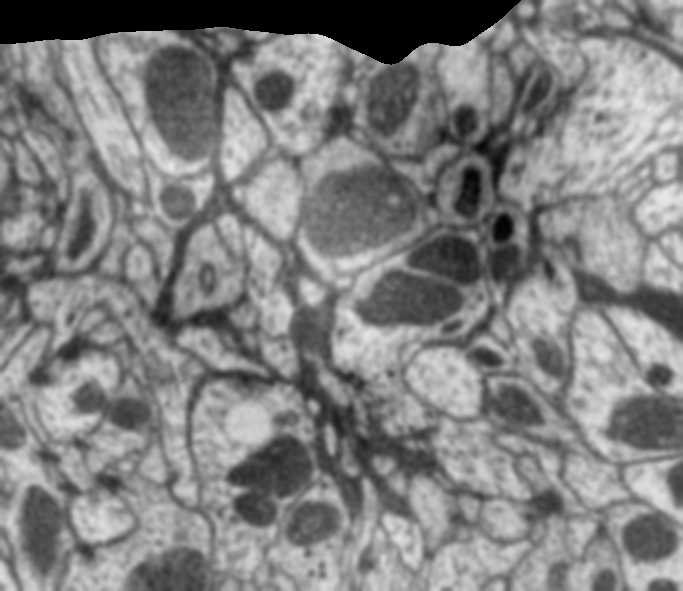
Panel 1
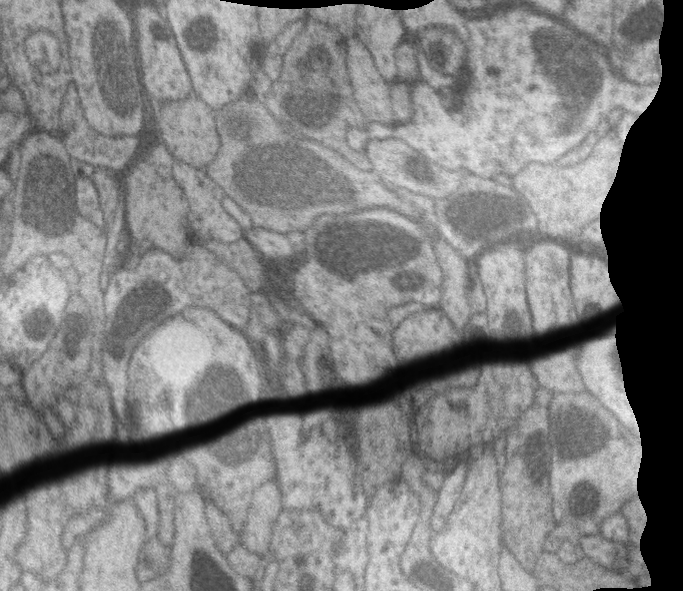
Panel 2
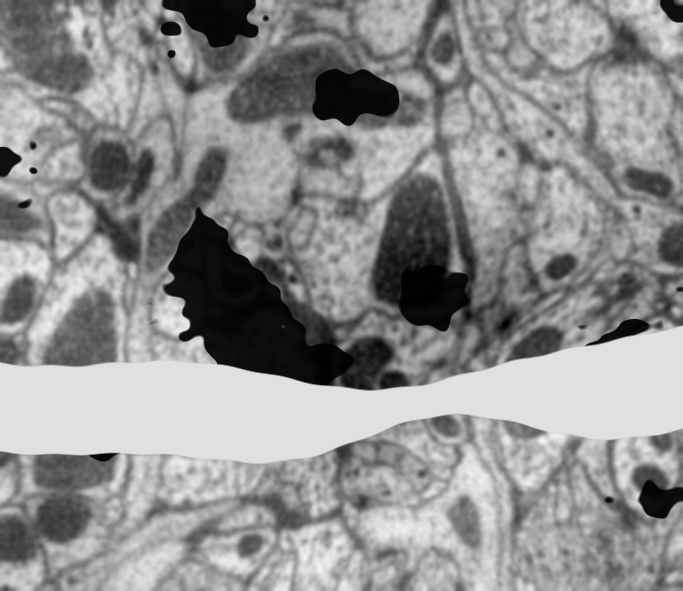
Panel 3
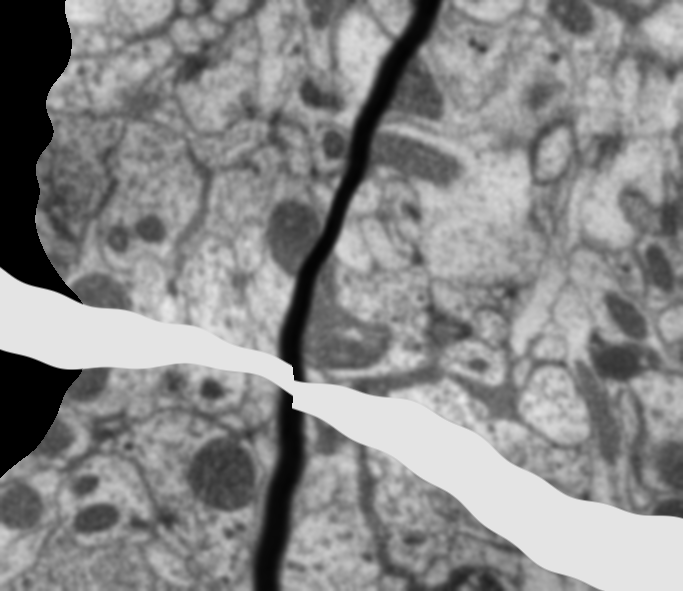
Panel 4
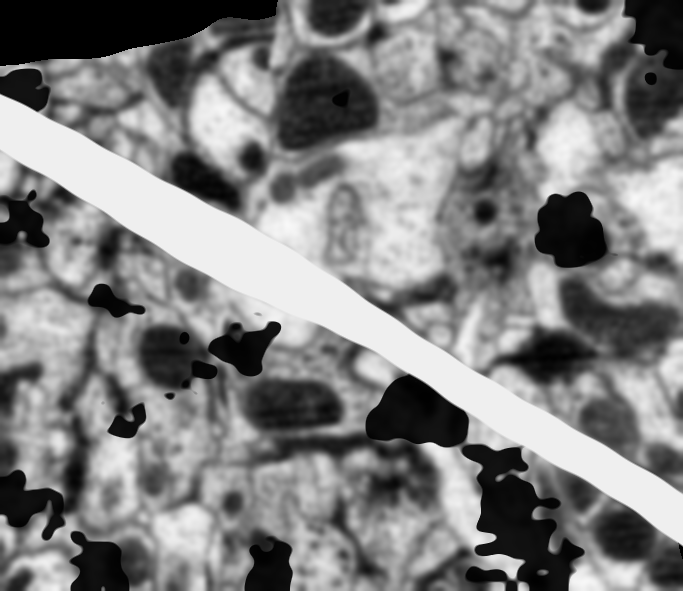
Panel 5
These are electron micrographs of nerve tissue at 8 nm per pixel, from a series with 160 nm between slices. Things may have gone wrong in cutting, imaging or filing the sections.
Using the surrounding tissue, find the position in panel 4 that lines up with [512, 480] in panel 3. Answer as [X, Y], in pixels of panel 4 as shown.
[228, 557]

